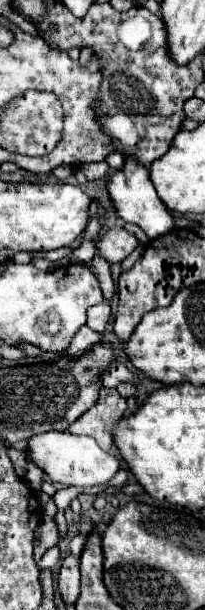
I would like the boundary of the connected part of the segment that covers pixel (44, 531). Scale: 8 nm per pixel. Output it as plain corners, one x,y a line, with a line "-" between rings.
45,517
45,519
39,523
39,527
37,527
37,537
35,537
35,561
37,561
37,563
41,561
43,553
45,553
49,547
55,545
53,539
57,539
55,543
59,543
59,539
61,539
61,537
59,537
59,531
57,531
57,523
55,523
53,517

